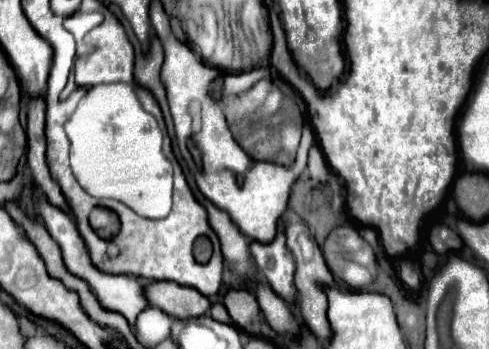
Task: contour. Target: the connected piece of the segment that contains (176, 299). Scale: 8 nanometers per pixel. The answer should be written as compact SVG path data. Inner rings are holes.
M156 281L146 287L148 301L152 307L158 307L166 315L174 319L190 319L206 315L210 309L210 299L200 295L192 287L184 287L178 283Z

